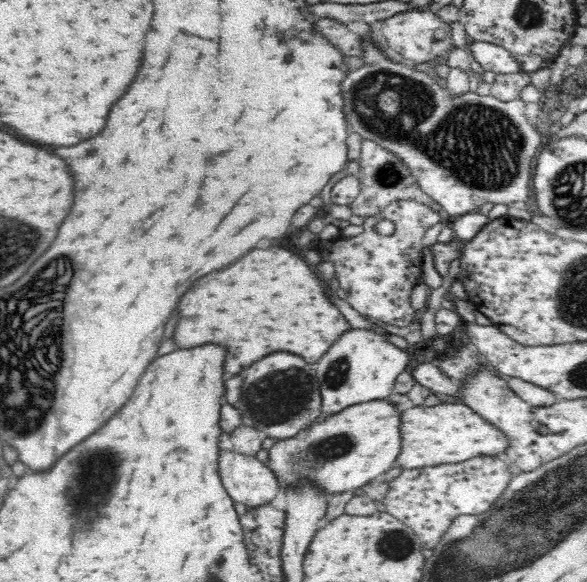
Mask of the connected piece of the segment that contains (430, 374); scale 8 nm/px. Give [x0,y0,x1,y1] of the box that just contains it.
[409,362,463,398]

